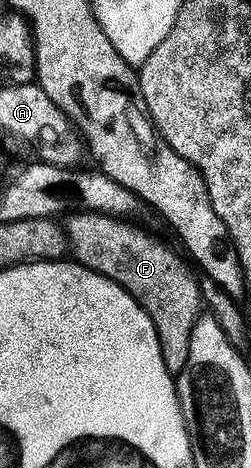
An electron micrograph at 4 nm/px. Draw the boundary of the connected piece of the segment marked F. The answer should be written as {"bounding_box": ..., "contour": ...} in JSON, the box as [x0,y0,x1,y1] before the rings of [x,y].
{"bounding_box":[108,217,202,376],"contour":[[[116,217],[112,222],[112,274],[108,278],[130,292],[146,316],[150,316],[154,332],[158,332],[162,364],[166,364],[173,376],[179,376],[186,368],[190,336],[202,313],[198,274],[175,245],[167,246],[162,239],[132,222],[123,217]]]}

